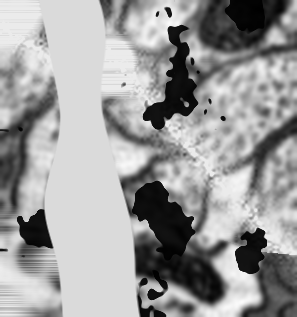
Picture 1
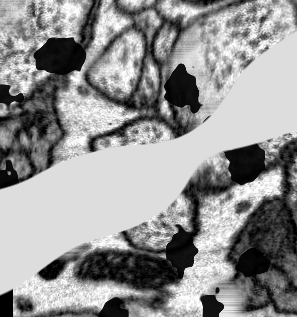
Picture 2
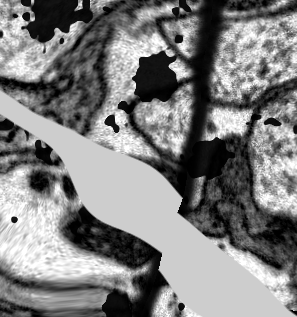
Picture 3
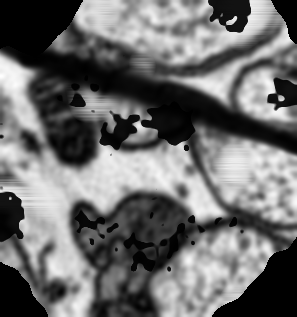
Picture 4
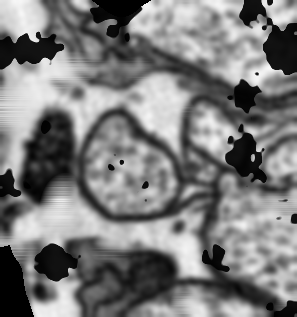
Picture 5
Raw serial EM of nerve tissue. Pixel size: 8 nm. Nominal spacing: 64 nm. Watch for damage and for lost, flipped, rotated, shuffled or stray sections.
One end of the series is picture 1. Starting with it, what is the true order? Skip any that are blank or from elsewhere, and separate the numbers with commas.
1, 4, 2, 3, 5

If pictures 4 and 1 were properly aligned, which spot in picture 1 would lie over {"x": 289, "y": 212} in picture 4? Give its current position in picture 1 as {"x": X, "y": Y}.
{"x": 296, "y": 99}

